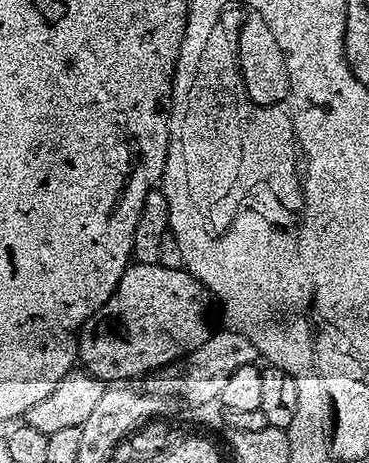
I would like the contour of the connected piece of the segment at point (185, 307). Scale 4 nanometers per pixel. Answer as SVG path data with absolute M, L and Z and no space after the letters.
M130 263L123 271L123 275L119 279L119 283L115 287L111 299L107 299L107 303L103 307L99 307L99 311L95 316L86 321L85 328L82 329L79 334L80 364L83 366L86 373L91 374L92 377L98 377L102 383L129 383L132 382L132 377L143 376L142 378L144 378L146 375L152 375L164 369L166 365L180 362L199 347L203 347L203 343L209 337L211 326L209 326L208 319L205 318L205 308L208 307L209 301L211 305L211 297L205 286L199 284L199 282L196 281L187 270L185 270L185 268L172 270L170 267L163 267L159 264L138 265L136 263Z

